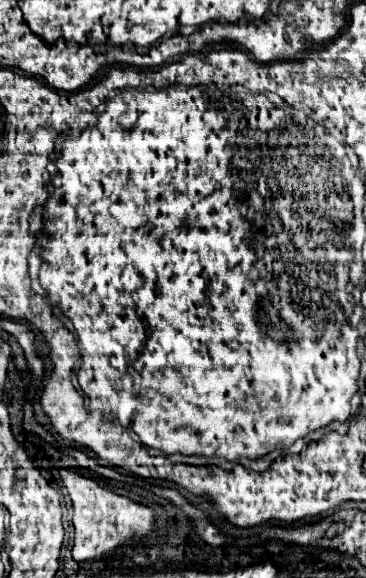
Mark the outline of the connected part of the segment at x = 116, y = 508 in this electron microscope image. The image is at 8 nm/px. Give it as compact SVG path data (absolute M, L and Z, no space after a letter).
M67 469L59 470L67 493L73 503L73 528L75 528L75 544L73 544L73 558L77 562L85 562L97 558L101 554L109 554L113 548L121 546L133 534L145 534L153 530L153 510L141 504L131 502L125 496L117 495L105 488L95 479Z

